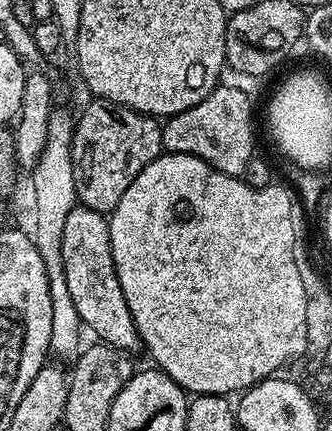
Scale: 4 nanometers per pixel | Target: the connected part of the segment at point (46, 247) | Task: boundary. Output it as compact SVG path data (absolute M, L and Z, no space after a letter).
M59 115L52 116L48 123L48 139L39 161L30 170L29 176L34 184L37 198L37 209L33 218L35 233L33 240L49 275L49 299L53 299L53 331L51 332L50 352L59 357L74 358L80 352L79 329L81 322L76 304L69 295L66 283L65 267L62 265L62 235L65 219L77 204L75 180L73 179L73 155L71 154L72 122Z

